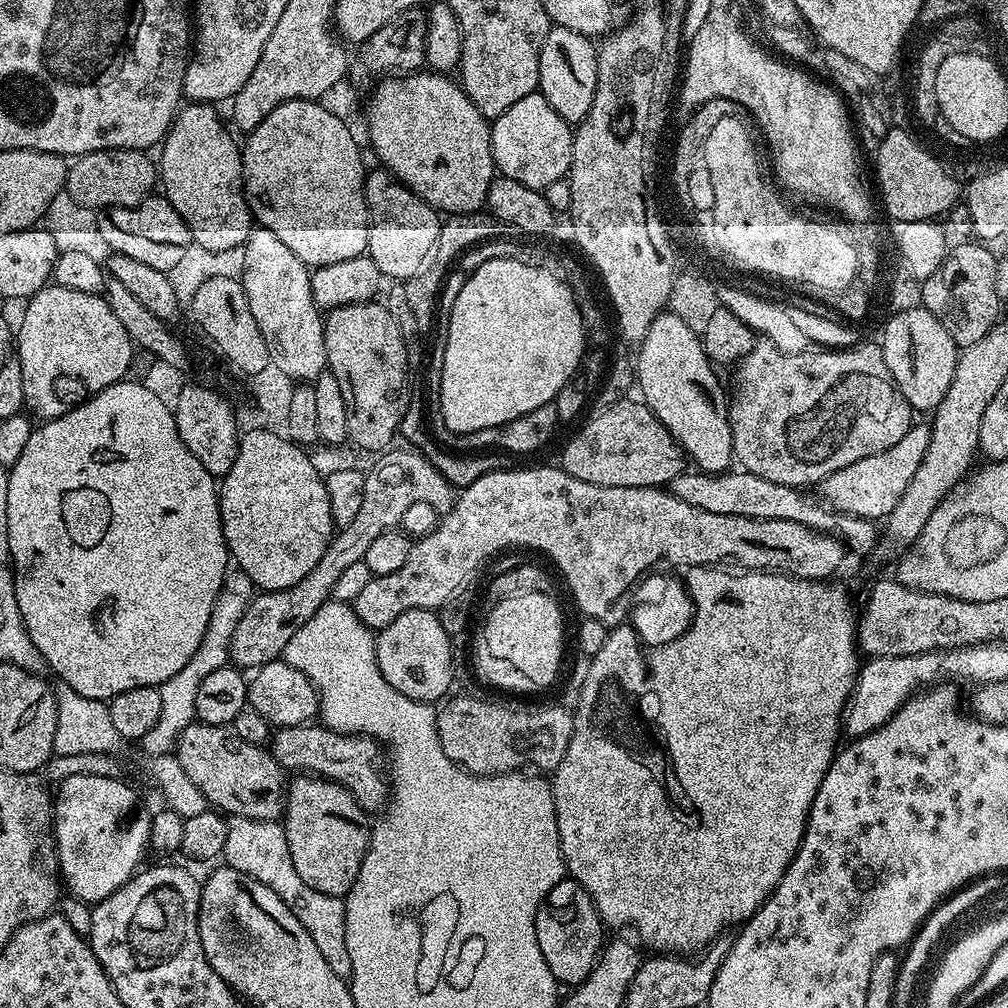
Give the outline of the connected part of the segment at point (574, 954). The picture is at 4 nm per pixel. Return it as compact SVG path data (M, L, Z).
M559 880L538 906L538 950L542 950L542 958L546 958L550 974L554 974L561 985L578 985L592 973L606 943L604 932L606 933L606 925L600 919L590 894L586 894L586 890L577 880Z

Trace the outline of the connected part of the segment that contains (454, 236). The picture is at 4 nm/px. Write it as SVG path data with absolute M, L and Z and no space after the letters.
M484 210L452 214L441 223L440 233L426 261L426 270L421 270L415 276L403 281L406 290L406 302L410 305L410 314L414 314L417 333L424 334L424 331L431 326L432 315L436 312L436 304L438 308L438 284L432 281L432 276L438 275L439 272L441 274L447 273L450 268L448 263L452 259L453 263L457 257L467 252L469 248L477 247L485 242L495 241L495 236L500 236L503 232L506 232L506 226L500 220L497 220L495 216Z

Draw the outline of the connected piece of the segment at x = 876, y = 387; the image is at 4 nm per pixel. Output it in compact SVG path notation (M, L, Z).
M757 342L749 356L735 365L736 397L731 397L728 417L732 423L732 454L745 472L770 478L770 482L803 489L804 484L819 485L834 470L890 450L913 427L913 409L892 381L879 343L864 344L847 350L786 352L783 347Z

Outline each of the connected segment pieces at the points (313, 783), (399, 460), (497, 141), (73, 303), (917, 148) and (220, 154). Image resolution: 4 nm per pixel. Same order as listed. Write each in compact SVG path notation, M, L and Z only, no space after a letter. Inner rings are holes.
M300 774L287 781L282 823L298 878L310 890L341 898L347 896L368 849L370 816L363 806L342 785Z
M393 447L375 457L376 465L367 469L364 478L366 494L362 494L362 506L358 509L358 515L352 519L350 526L339 529L333 535L326 554L322 554L318 566L314 566L314 570L310 570L310 574L306 574L302 582L294 582L294 586L282 590L261 591L253 595L246 614L238 618L238 626L234 626L234 634L226 642L227 655L228 652L232 655L231 663L235 667L255 670L271 660L281 659L290 638L294 638L301 626L310 622L310 618L318 614L321 606L328 603L338 577L353 564L363 561L374 538L378 538L383 532L393 531L399 525L396 523L415 504L429 504L437 514L443 514L452 507L454 492L444 481L442 474L434 470L425 456L411 447L403 447Z
M533 94L522 98L522 102L514 102L506 114L491 121L490 127L492 157L499 175L509 176L514 182L522 182L522 186L537 190L567 177L574 128L554 111L554 106L550 106L544 96Z
M55 282L38 290L23 305L24 317L14 336L14 356L22 368L24 408L33 417L52 420L83 404L89 396L97 396L106 386L117 384L129 375L128 367L134 364L132 336L126 334L126 326L118 322L114 310L110 310L103 295L82 294L78 290L66 290Z
M889 127L885 138L878 144L876 168L874 174L884 185L878 190L878 196L884 199L884 208L893 216L893 221L914 222L915 220L936 220L948 213L958 202L962 188L956 185L956 176L952 172L940 172L932 159L924 156L921 141L911 131L903 127Z
M188 102L177 111L175 120L168 127L159 145L158 180L164 189L162 195L165 200L178 210L182 222L192 235L192 243L204 246L210 251L226 251L233 247L244 247L244 243L251 234L254 221L252 212L248 209L248 200L244 196L244 158L241 145L224 129L217 109L211 104L203 102Z

